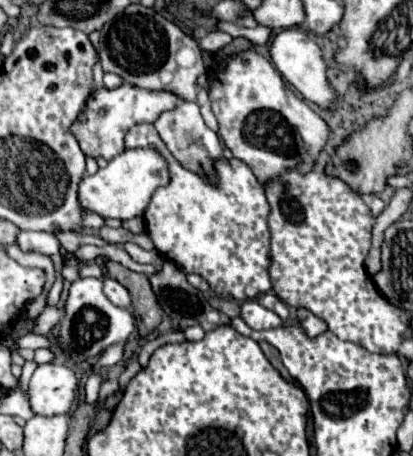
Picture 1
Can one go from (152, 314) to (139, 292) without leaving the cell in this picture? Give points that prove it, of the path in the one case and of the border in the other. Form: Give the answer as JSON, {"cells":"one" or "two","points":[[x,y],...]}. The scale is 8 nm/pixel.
{"cells":"one","points":[[147,303]]}

